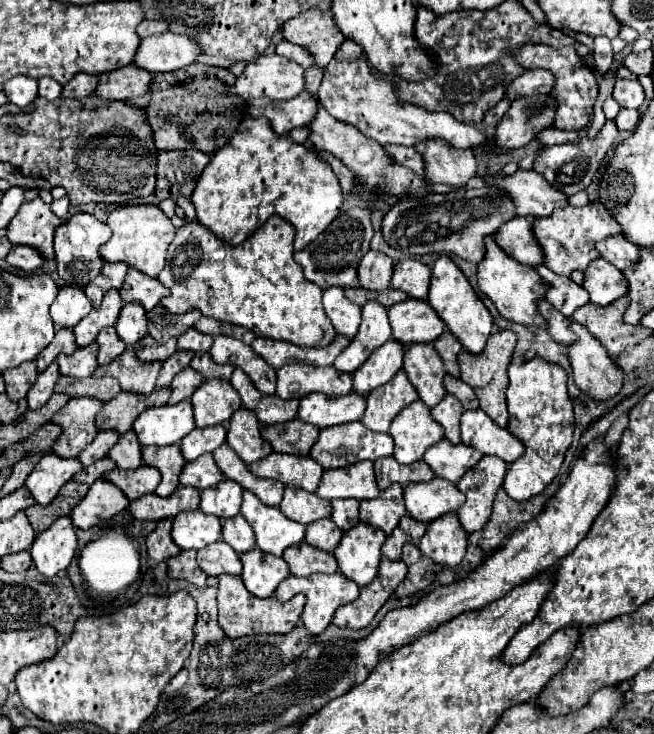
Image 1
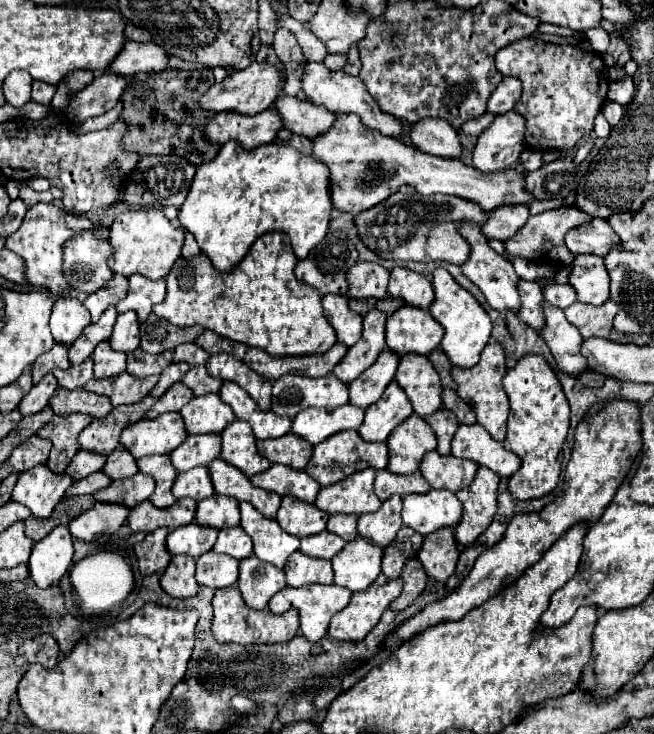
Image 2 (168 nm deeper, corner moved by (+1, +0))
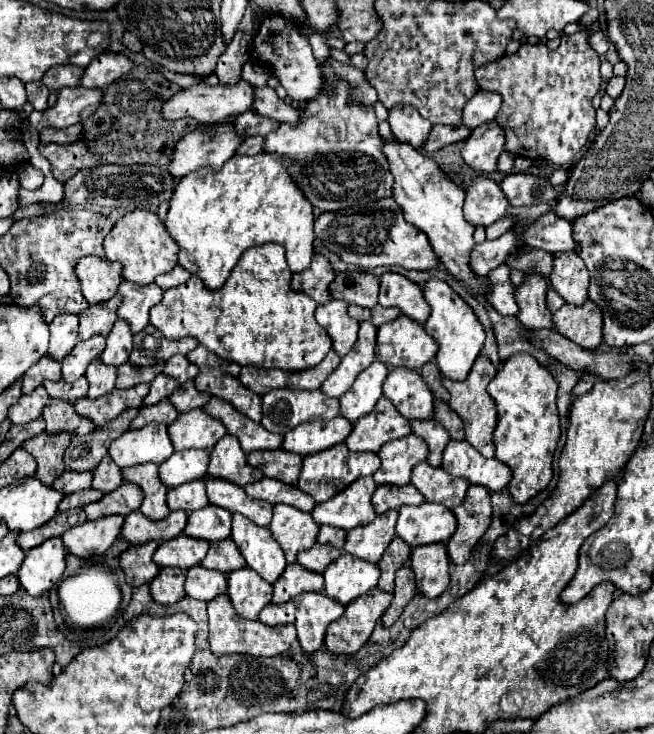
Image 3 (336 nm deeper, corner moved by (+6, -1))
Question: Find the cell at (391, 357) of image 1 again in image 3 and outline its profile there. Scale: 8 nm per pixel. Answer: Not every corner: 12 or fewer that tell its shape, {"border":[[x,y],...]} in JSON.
{"border":[[374,361],[340,397],[340,415],[352,423],[382,397],[388,369]]}

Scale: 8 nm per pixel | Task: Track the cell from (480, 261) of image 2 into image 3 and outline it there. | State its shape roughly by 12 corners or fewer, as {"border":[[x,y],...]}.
{"border":[[384,141],[394,201],[454,277],[468,273],[474,225],[464,191],[408,143]]}

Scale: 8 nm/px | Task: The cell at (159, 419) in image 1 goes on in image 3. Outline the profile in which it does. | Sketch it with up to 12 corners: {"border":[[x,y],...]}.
{"border":[[166,425],[126,431],[110,445],[118,467],[164,463]]}

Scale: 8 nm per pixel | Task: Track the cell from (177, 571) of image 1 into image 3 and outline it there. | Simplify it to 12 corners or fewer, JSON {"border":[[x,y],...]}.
{"border":[[160,569],[150,595],[174,605],[184,593],[184,571]]}

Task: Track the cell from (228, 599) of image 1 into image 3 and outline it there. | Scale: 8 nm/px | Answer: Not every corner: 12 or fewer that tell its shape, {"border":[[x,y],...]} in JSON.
{"border":[[228,595],[208,603],[214,655],[276,657],[292,625],[240,617]]}

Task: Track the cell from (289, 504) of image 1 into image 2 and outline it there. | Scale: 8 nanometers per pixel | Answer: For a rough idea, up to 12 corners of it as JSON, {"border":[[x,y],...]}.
{"border":[[283,496],[275,520],[303,538],[327,526],[315,504]]}

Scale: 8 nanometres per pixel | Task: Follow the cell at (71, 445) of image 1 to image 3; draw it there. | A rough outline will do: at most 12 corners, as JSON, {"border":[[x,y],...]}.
{"border":[[40,433],[22,445],[50,487],[64,473],[68,433]]}

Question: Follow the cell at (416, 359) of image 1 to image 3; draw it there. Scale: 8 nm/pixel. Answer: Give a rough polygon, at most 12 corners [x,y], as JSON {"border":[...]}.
{"border":[[392,369],[384,397],[412,419],[430,419],[434,397],[420,373]]}

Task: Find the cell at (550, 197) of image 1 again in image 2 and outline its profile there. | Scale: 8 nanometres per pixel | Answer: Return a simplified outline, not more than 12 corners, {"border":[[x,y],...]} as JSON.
{"border":[[337,116],[313,140],[341,212],[403,184],[485,210],[531,204],[525,176],[477,172]]}

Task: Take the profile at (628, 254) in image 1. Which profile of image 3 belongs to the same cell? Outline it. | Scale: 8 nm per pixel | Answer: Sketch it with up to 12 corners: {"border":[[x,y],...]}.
{"border":[[554,211],[522,229],[524,245],[550,253],[576,249],[572,223]]}

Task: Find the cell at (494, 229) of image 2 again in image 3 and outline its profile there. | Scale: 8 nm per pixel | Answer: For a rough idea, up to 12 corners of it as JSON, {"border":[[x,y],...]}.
{"border":[[478,175],[466,187],[464,217],[492,225],[508,201],[496,181]]}

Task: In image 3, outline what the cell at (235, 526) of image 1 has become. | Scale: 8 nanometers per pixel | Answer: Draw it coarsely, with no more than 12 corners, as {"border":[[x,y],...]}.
{"border":[[232,539],[210,545],[200,563],[224,575],[246,567]]}

